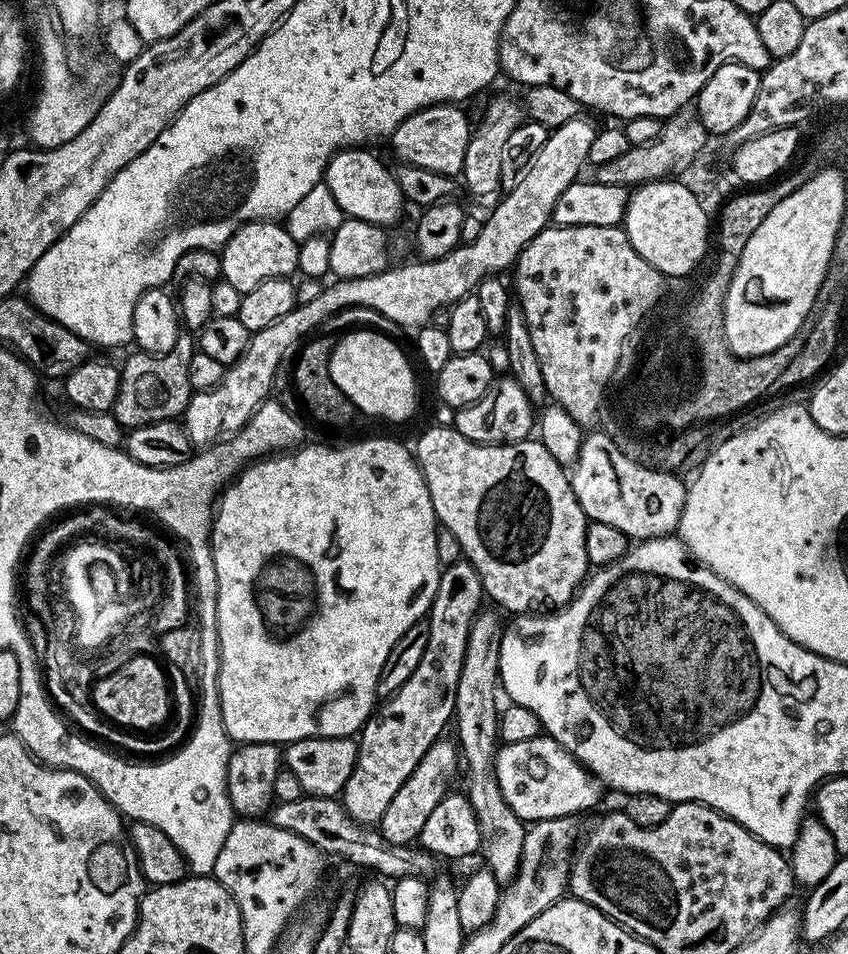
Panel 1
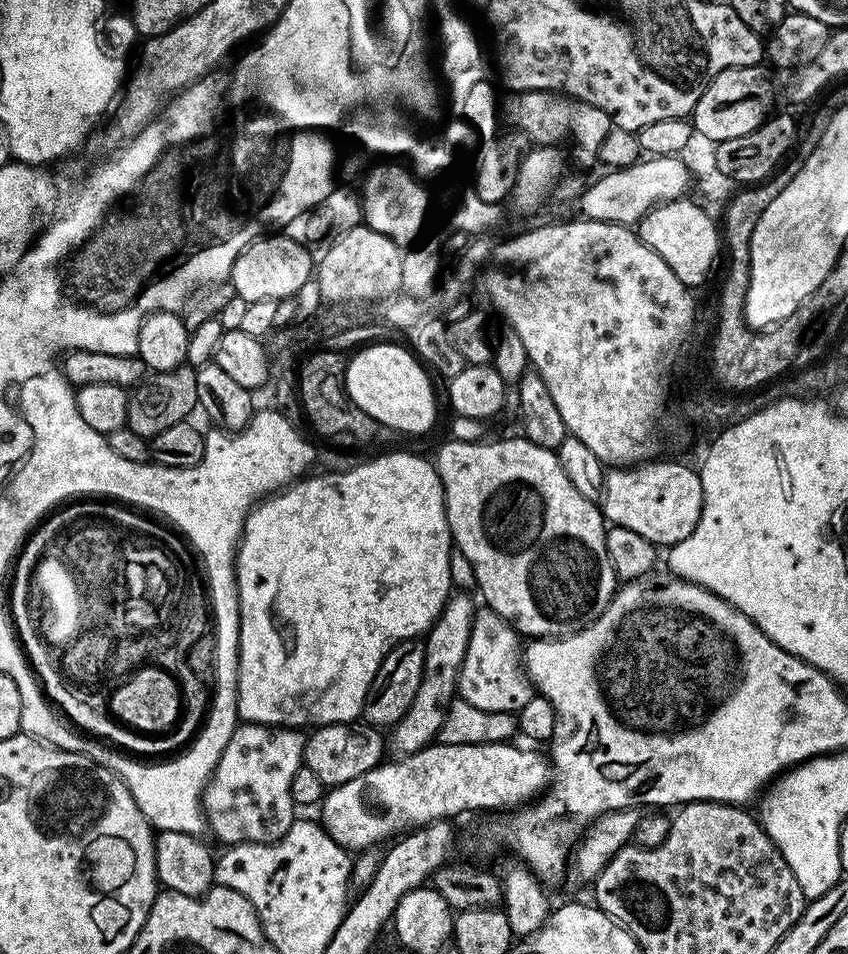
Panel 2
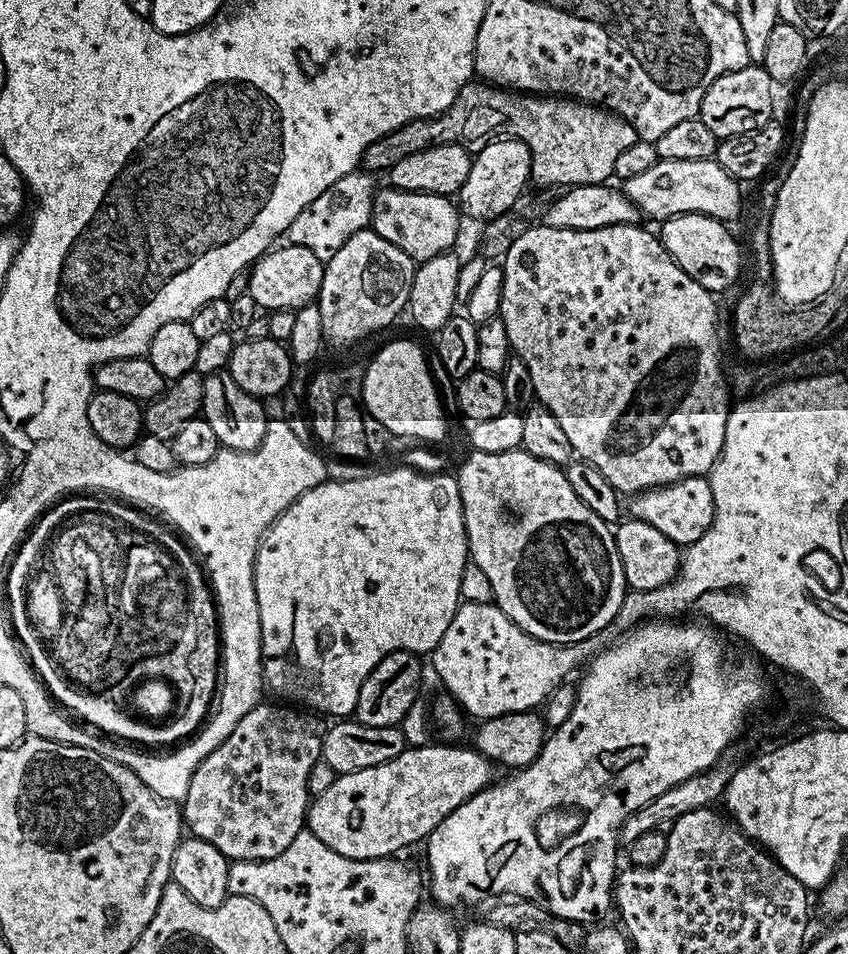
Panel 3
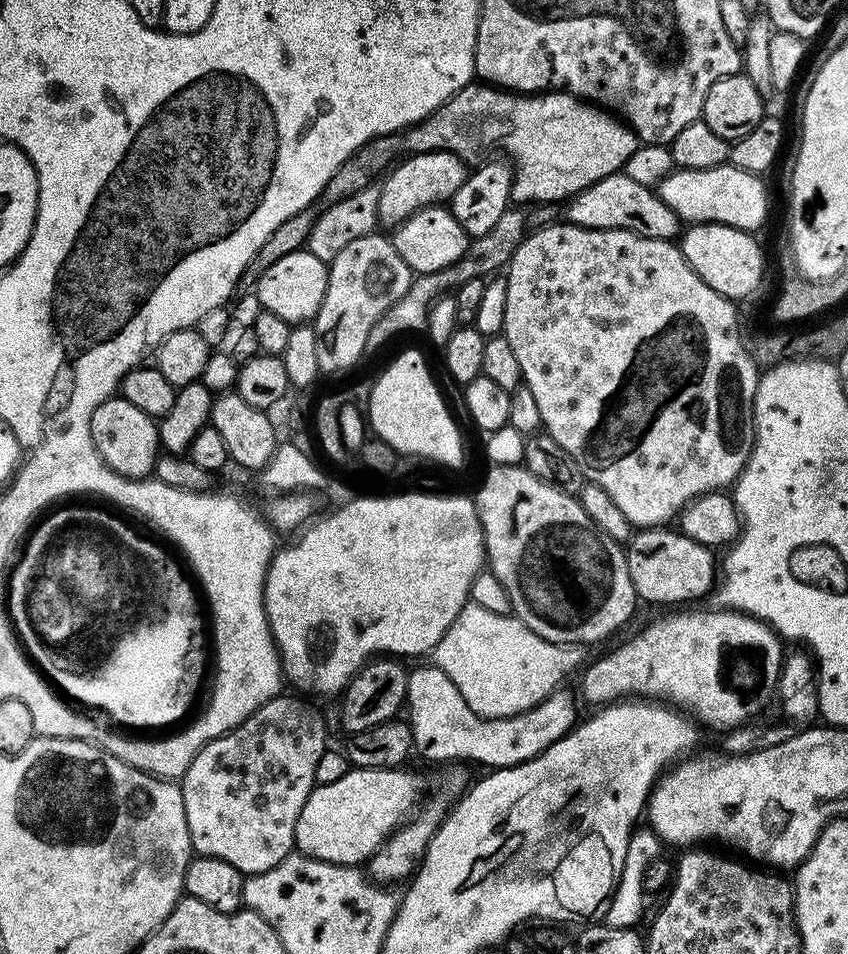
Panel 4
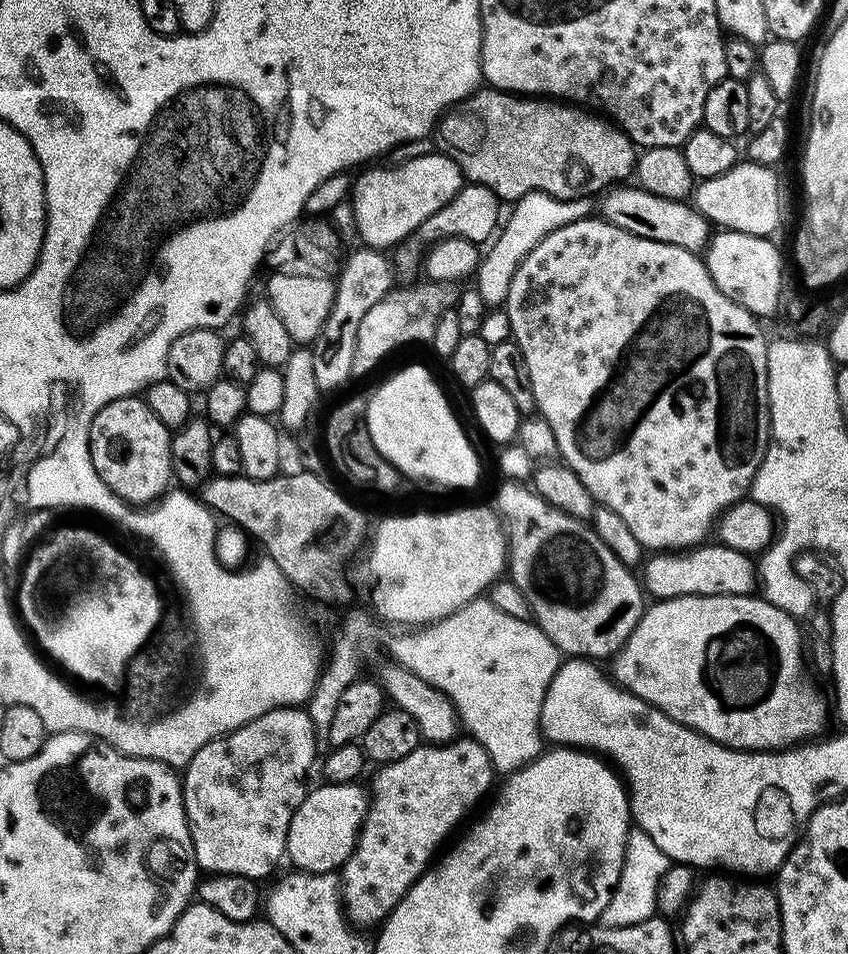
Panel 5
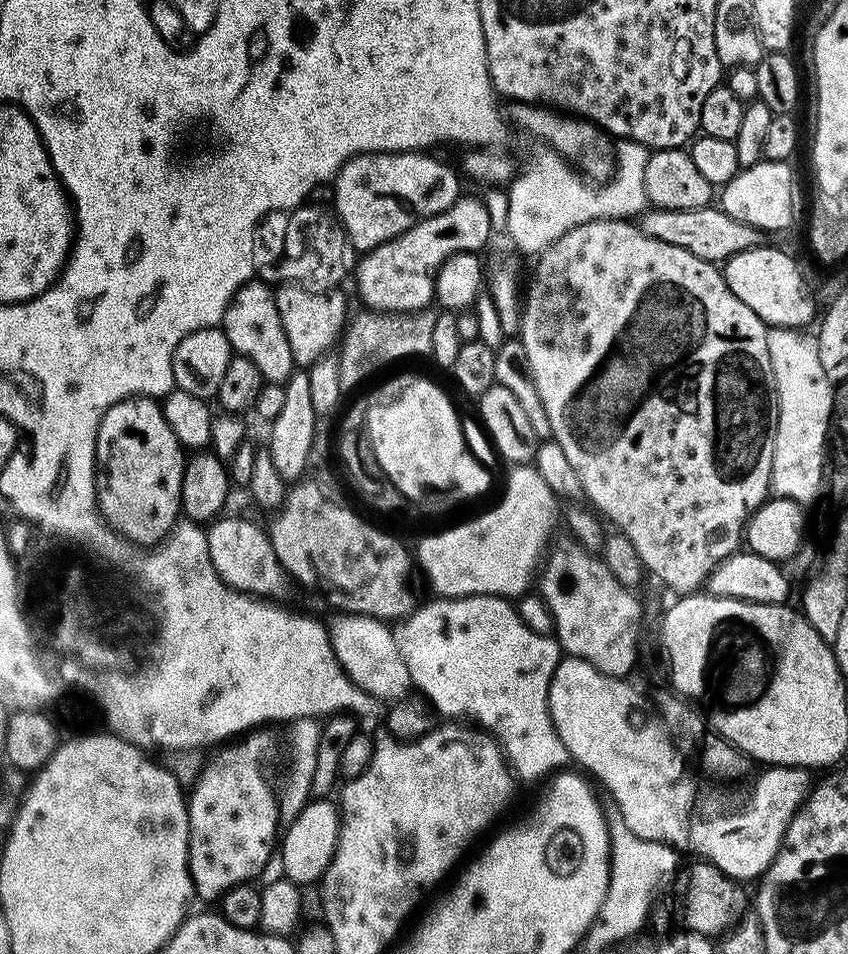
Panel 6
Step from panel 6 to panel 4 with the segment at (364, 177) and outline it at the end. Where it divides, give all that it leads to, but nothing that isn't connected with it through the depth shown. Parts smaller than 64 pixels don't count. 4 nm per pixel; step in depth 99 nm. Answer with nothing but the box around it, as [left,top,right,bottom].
[379,152,468,226]

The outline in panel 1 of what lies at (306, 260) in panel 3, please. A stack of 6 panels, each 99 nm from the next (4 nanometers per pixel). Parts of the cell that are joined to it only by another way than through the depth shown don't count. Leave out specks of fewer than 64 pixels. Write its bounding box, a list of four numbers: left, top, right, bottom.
[219,220,299,294]

